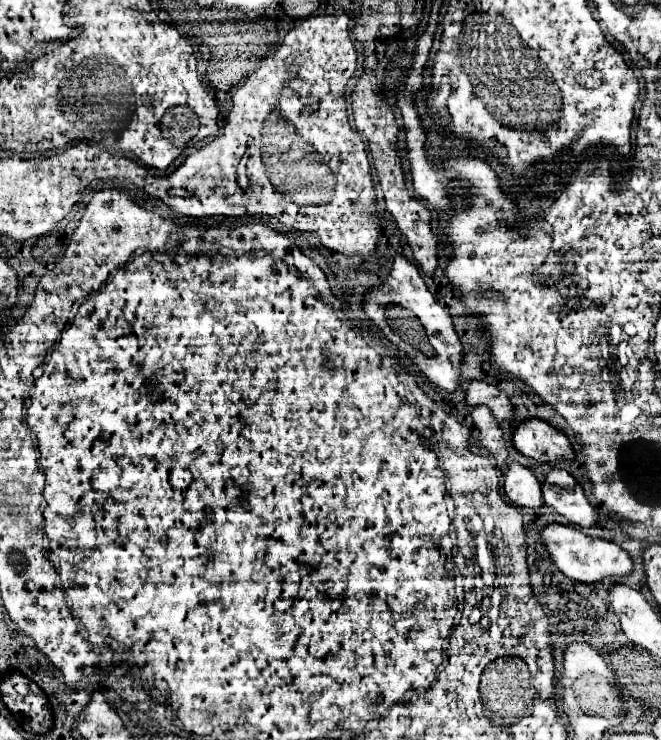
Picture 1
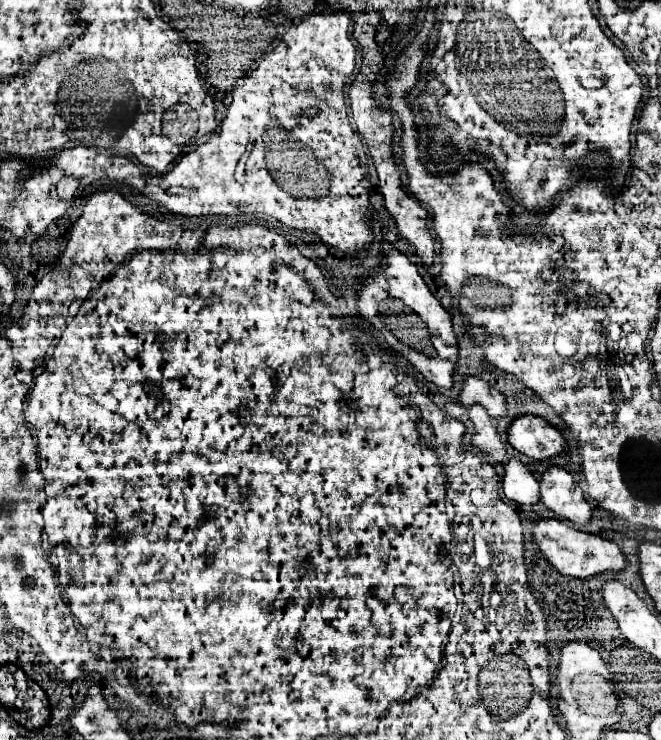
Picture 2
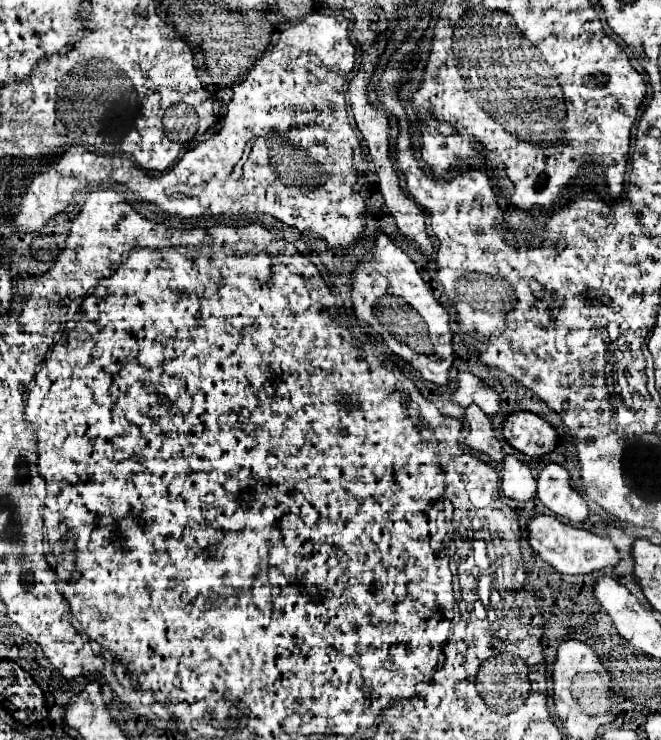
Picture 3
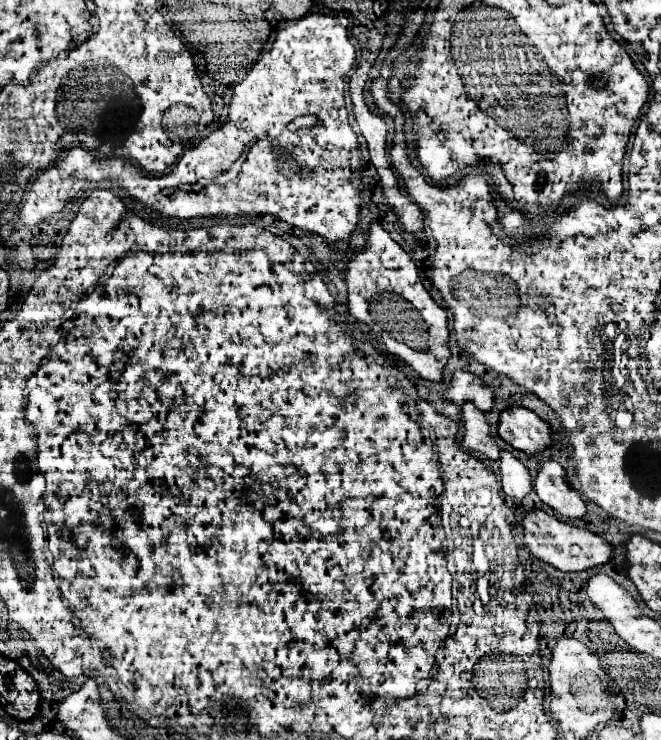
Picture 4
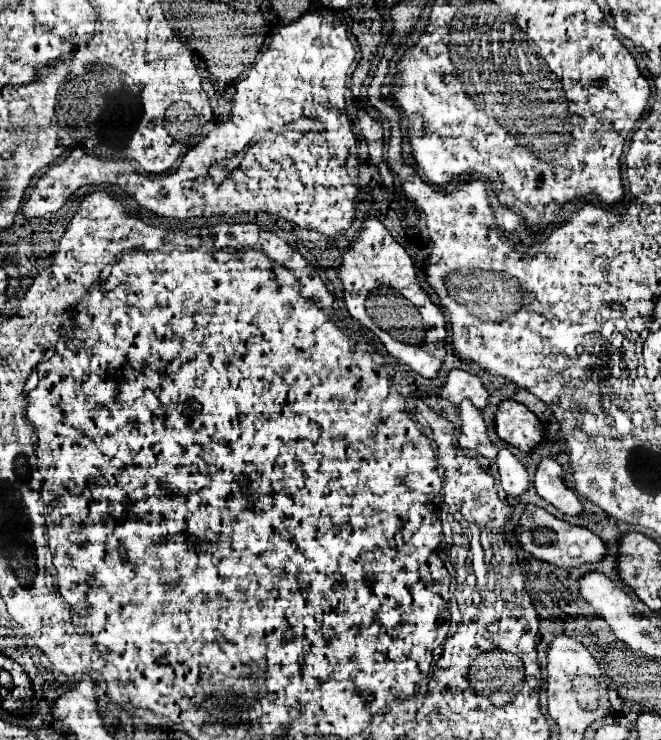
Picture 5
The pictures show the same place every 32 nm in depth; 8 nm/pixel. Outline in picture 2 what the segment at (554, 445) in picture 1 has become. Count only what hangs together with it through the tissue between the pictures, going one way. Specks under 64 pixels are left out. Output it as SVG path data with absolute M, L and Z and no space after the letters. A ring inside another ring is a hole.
M532 414L516 416L508 426L506 434L508 434L508 442L518 452L534 460L546 460L566 450L566 442L562 434L540 416L532 416Z

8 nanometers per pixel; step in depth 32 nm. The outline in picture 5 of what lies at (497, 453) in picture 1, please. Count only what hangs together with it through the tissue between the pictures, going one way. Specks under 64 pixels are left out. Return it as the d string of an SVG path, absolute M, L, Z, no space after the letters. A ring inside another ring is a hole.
M464 400L462 404L458 404L458 412L460 412L460 420L462 420L462 430L460 430L460 438L458 438L460 448L474 450L486 458L494 458L496 448L486 436L486 424L480 416L480 410L470 400Z

